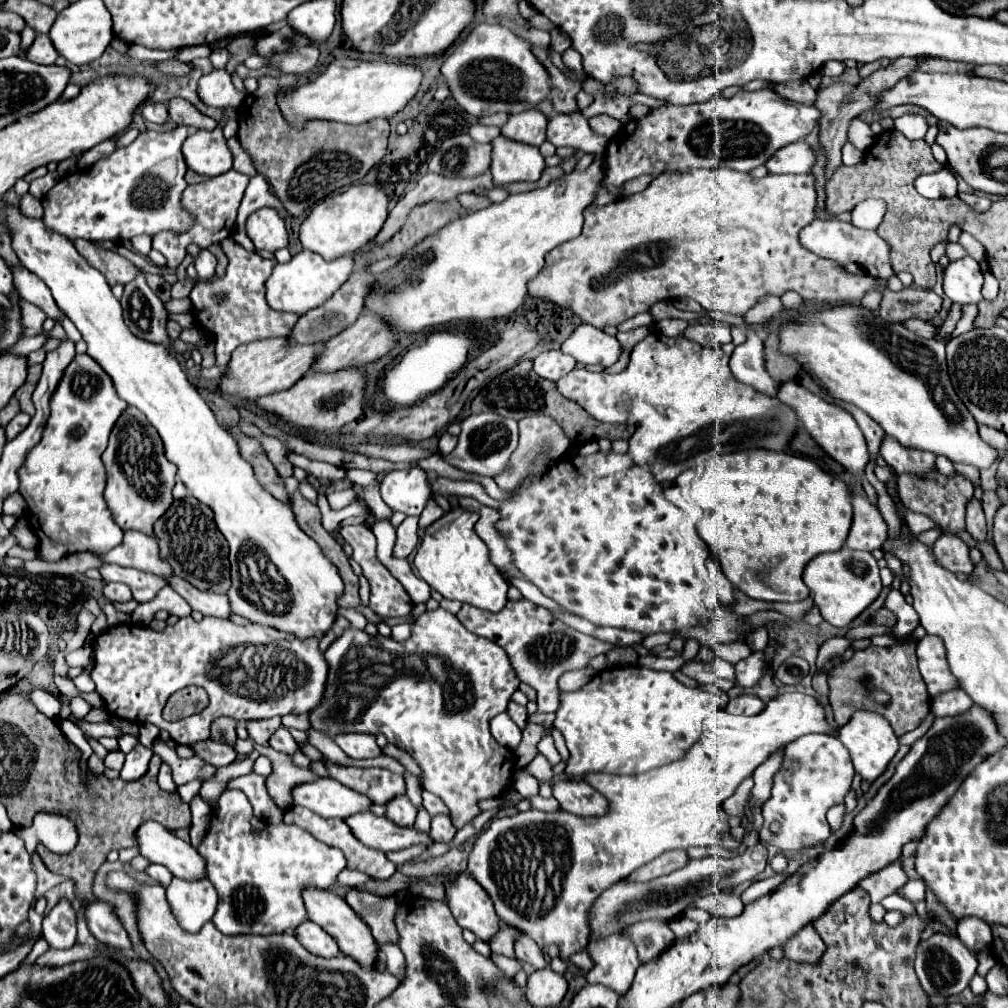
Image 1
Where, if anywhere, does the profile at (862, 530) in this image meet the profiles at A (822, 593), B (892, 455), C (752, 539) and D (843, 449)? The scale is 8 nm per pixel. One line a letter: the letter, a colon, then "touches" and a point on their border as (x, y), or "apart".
A: touches (857, 549)
B: apart
C: touches (851, 521)
D: apart

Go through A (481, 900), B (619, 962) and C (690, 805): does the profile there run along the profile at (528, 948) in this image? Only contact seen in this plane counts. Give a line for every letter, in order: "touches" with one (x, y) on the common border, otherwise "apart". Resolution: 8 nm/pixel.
A: apart
B: apart
C: touches (534, 941)

